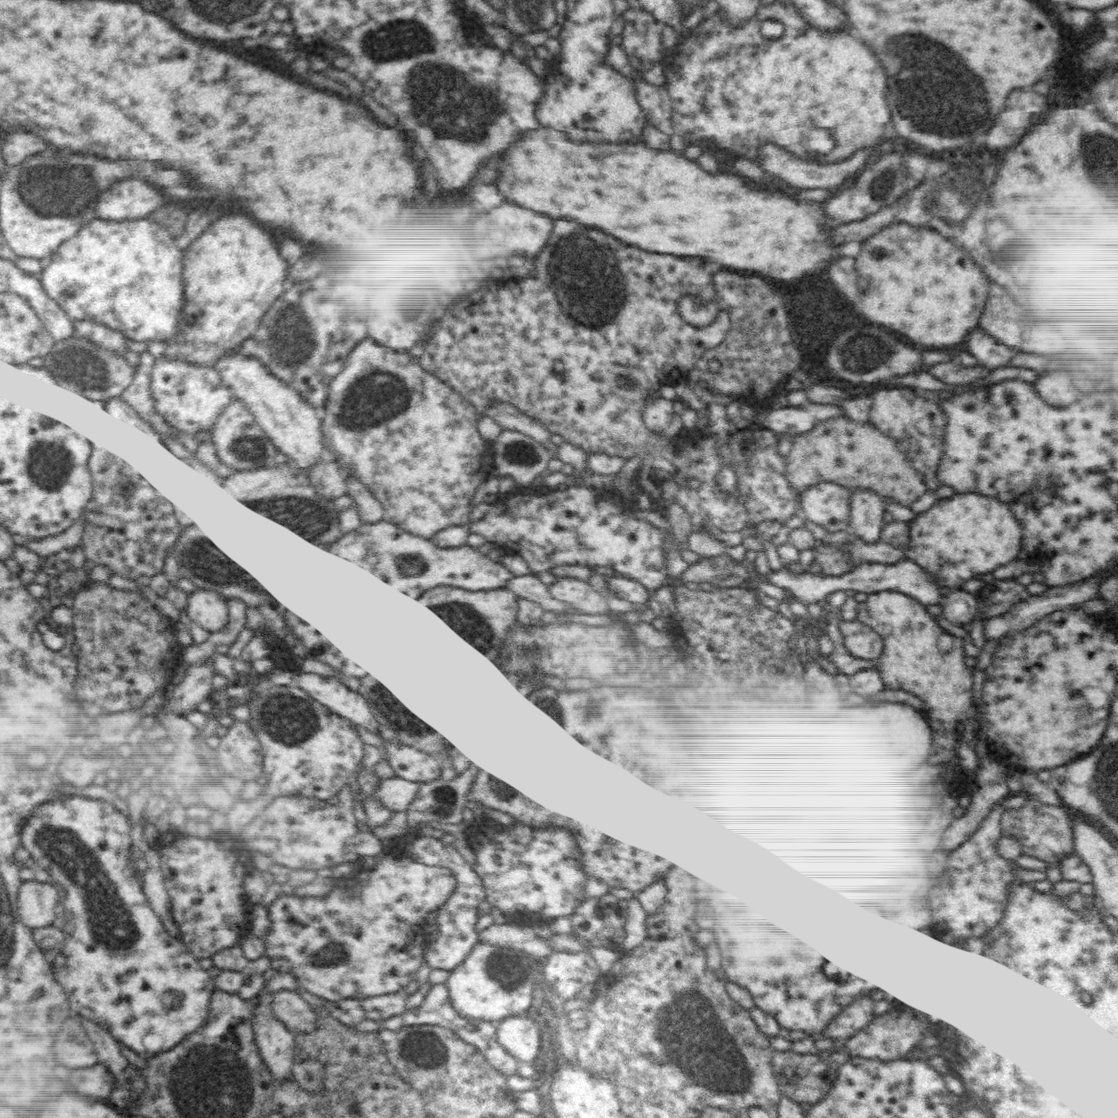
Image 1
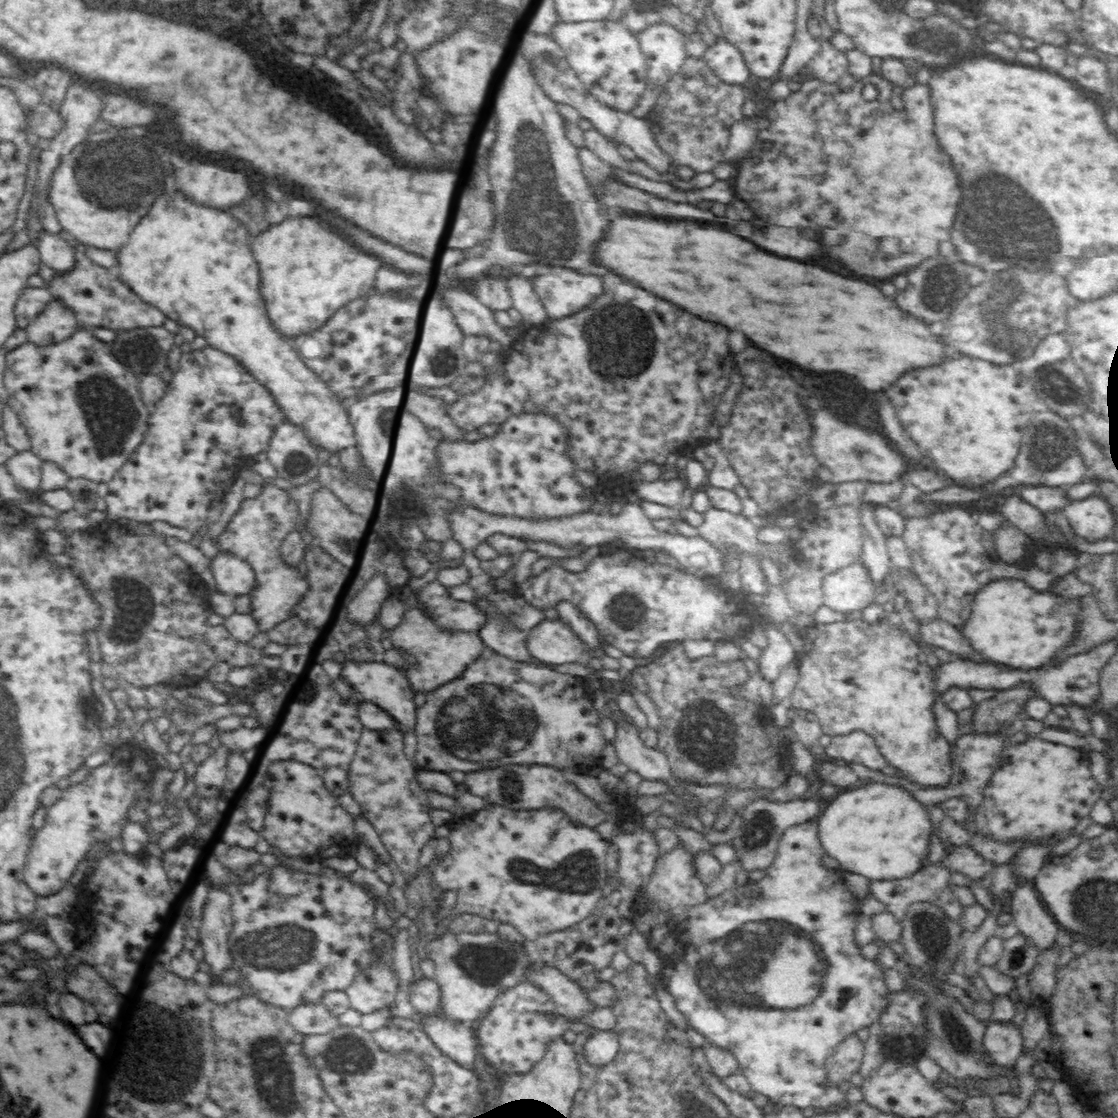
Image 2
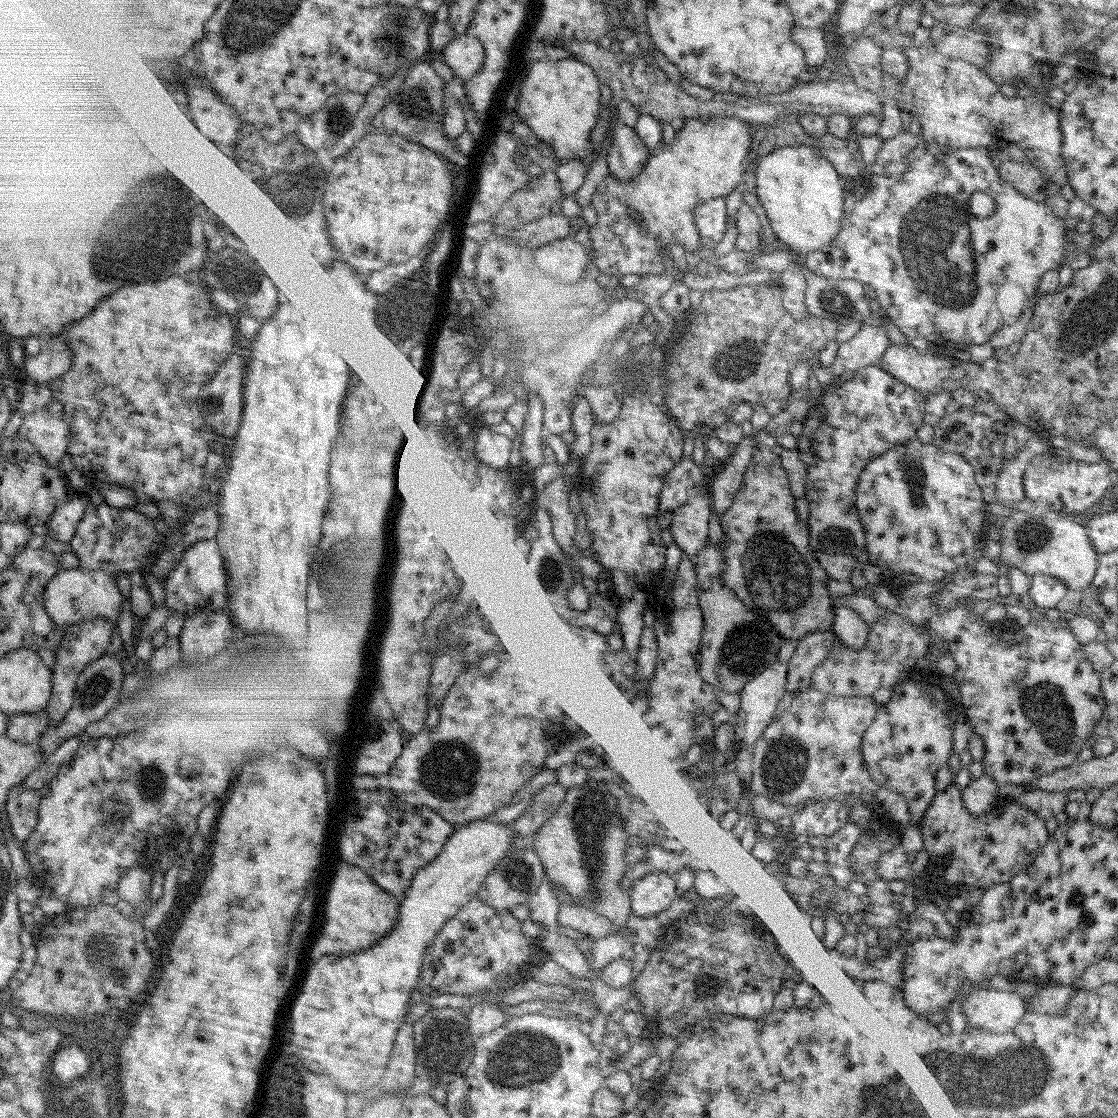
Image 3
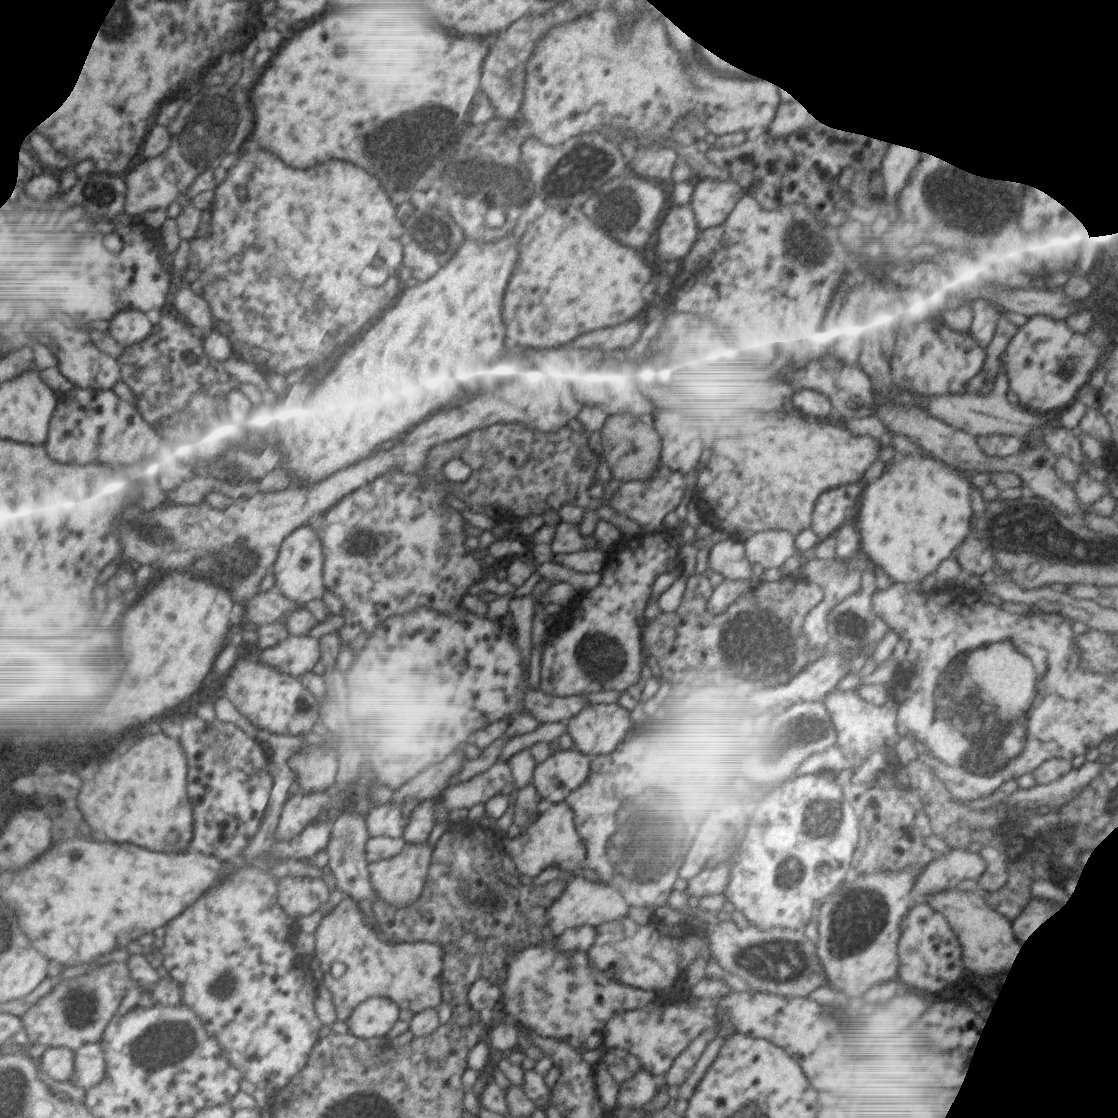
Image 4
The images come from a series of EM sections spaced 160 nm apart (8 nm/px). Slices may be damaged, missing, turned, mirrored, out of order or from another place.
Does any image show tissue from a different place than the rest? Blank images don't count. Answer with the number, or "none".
none

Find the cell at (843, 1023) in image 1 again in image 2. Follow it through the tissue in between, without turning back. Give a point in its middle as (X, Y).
(844, 1063)

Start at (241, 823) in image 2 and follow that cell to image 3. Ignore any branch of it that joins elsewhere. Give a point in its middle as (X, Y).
(987, 849)

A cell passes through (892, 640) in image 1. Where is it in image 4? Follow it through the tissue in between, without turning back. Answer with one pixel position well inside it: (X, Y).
(767, 471)

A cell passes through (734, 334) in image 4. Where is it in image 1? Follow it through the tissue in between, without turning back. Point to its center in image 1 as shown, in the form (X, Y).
(970, 534)

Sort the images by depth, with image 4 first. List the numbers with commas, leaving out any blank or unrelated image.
4, 2, 3, 1

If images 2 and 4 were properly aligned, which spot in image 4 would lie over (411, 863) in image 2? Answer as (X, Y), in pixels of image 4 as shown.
(742, 965)

